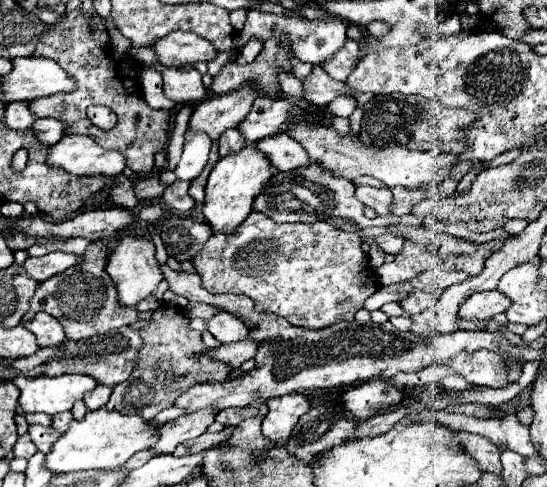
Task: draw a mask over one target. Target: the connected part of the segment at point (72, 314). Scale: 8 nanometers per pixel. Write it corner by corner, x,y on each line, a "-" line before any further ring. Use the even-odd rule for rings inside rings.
95,241
89,245
83,257
83,267
75,267
75,271
63,271
63,275
53,275
51,279
39,283
35,295
31,297
31,313
33,317
39,311
55,313
57,319
63,323
67,339
89,339
93,335
107,333
111,329
119,329
123,325
131,325
139,319
139,311
133,307
131,311
119,311
115,307
115,285
111,277
105,273
105,259
107,249
103,241

